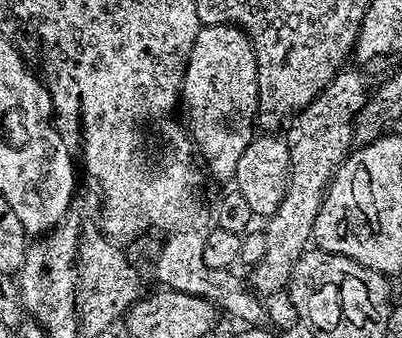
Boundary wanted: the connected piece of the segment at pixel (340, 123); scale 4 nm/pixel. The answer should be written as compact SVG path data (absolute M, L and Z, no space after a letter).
M339 71L327 83L327 89L312 104L295 113L286 125L285 139L291 163L287 170L287 189L281 206L277 206L277 210L266 221L264 258L249 272L250 287L260 297L266 298L290 285L293 266L312 243L323 197L340 164L352 151L355 119L361 106L365 106L369 87L361 73L347 71Z

